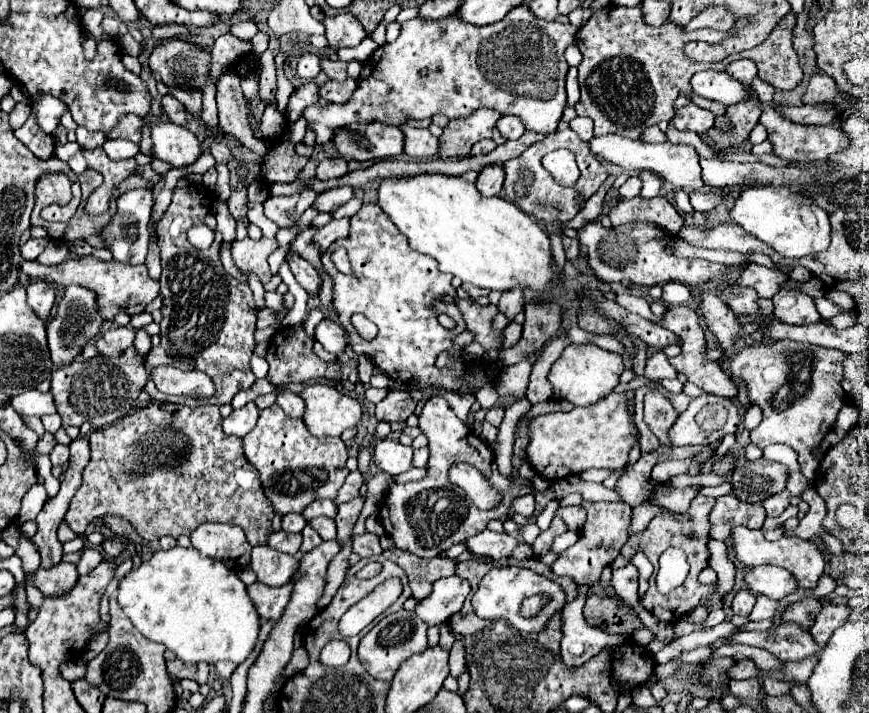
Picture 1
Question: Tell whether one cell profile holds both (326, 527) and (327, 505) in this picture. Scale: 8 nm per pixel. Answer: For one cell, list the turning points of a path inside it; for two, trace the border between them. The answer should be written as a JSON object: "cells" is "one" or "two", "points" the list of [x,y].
{"cells":"two","points":[[308,521],[312,520],[313,518],[318,518],[321,516],[328,516],[335,519]]}

